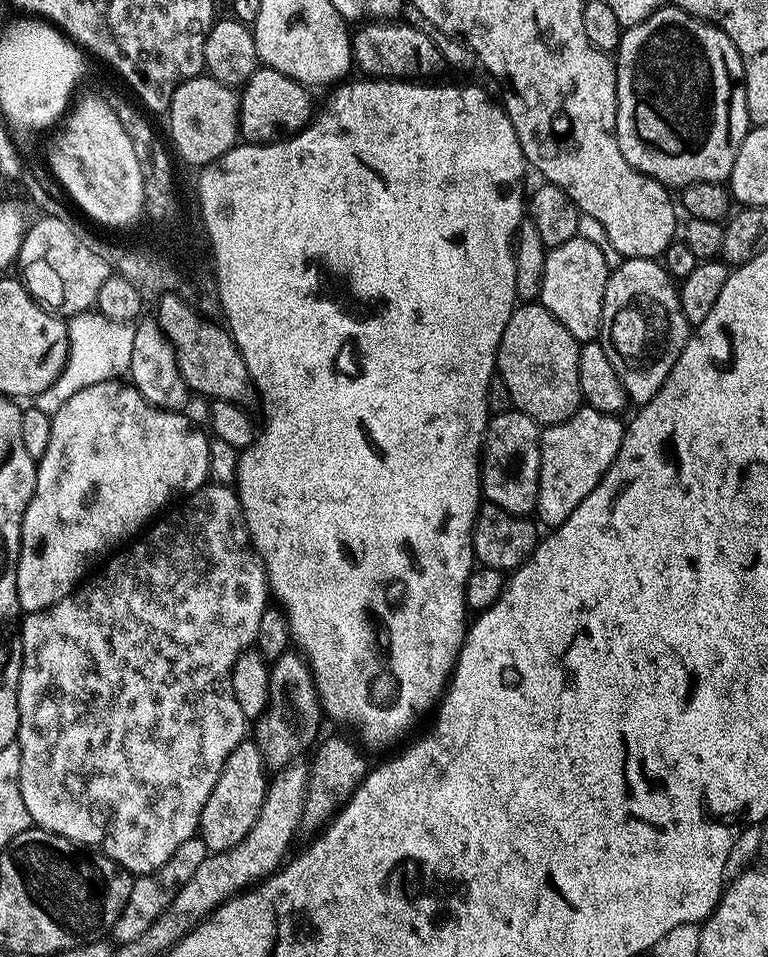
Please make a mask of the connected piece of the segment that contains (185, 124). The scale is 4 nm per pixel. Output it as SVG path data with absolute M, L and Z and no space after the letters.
M207 74L184 80L172 91L172 103L166 113L172 127L172 140L188 164L203 166L220 159L237 143L242 115L242 100L227 84L220 84Z

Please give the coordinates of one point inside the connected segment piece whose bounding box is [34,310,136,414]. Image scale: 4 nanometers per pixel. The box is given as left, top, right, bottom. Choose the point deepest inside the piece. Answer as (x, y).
(99, 349)

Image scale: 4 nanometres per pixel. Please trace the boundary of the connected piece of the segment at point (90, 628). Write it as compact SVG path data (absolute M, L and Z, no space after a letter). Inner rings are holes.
M208 482L181 500L184 501L173 512L165 511L151 527L141 531L111 557L113 560L104 568L104 580L89 579L56 604L41 612L27 613L18 641L22 654L18 686L20 785L22 802L26 802L26 810L30 810L33 825L89 850L99 850L133 874L156 872L182 842L197 835L202 806L210 796L226 758L245 739L246 719L232 692L232 668L240 653L255 645L270 592L257 557L247 547L244 549L236 537L236 524L238 528L241 514L235 491L223 483Z

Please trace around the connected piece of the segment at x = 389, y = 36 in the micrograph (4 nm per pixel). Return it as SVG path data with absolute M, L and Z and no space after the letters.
M370 22L366 28L355 29L352 36L352 58L357 69L373 72L376 78L391 78L400 82L405 78L428 78L446 68L444 58L426 35L408 22Z

